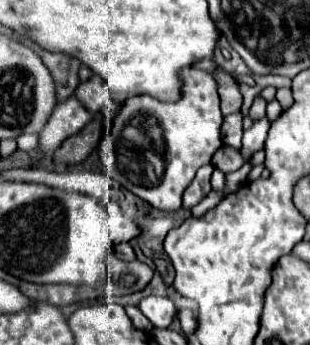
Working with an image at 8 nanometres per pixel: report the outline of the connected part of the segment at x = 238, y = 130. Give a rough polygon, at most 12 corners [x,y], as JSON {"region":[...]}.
{"region":[[242,114],[222,122],[222,142],[242,150]]}

